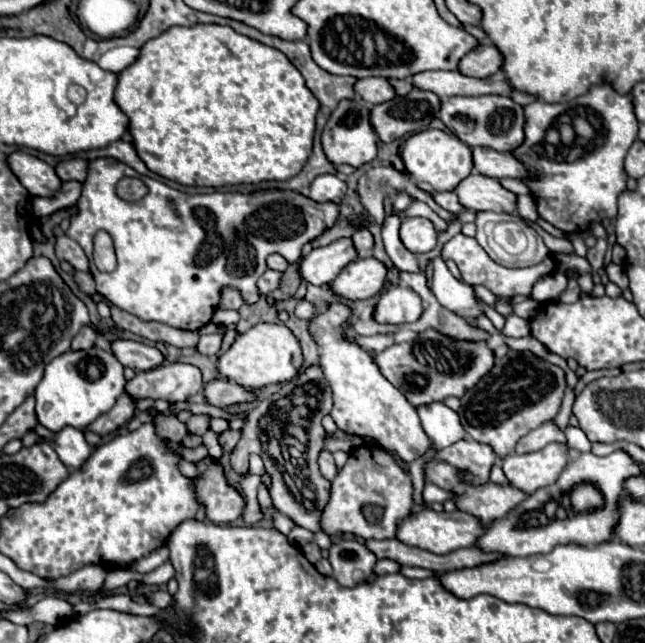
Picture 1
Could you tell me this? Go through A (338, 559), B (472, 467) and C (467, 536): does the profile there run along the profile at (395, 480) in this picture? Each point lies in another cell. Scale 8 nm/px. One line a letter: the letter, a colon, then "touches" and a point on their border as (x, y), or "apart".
A: touches (355, 537)
B: apart
C: touches (398, 524)

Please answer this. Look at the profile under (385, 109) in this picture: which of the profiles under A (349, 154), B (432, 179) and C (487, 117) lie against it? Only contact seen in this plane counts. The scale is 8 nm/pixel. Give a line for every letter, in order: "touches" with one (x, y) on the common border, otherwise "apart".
A: touches (372, 124)
B: touches (416, 132)
C: touches (440, 107)

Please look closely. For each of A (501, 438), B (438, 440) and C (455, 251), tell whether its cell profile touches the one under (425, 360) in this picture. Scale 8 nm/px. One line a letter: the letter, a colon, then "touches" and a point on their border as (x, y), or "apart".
A: touches (476, 384)
B: touches (430, 402)
C: apart

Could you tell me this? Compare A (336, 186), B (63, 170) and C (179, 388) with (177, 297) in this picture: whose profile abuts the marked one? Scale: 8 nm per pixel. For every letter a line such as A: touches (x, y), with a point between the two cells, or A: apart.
A: touches (320, 202)
B: touches (86, 173)
C: apart

